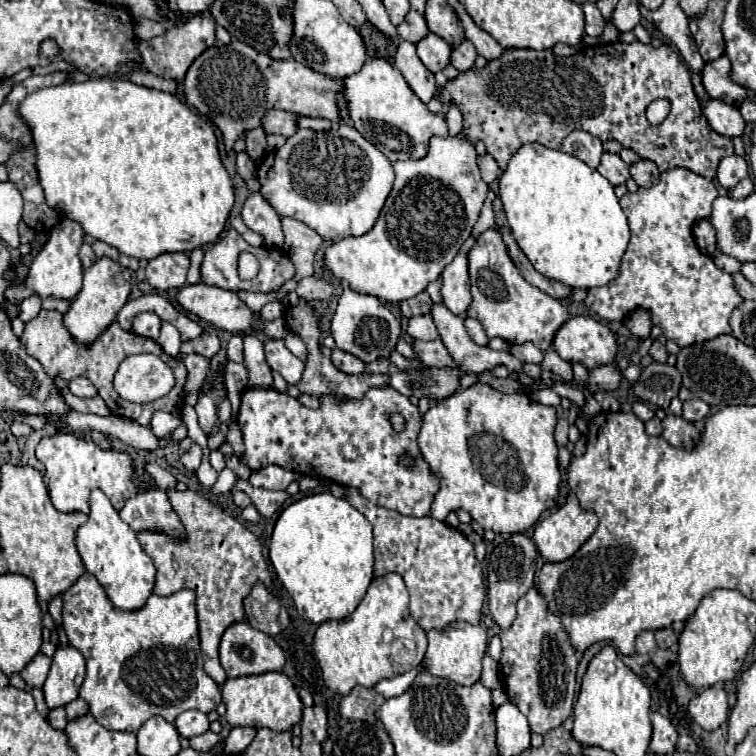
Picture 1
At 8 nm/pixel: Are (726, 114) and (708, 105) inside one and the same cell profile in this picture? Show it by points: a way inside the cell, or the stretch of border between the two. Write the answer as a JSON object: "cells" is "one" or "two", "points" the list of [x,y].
{"cells":"one","points":[[717,108]]}

